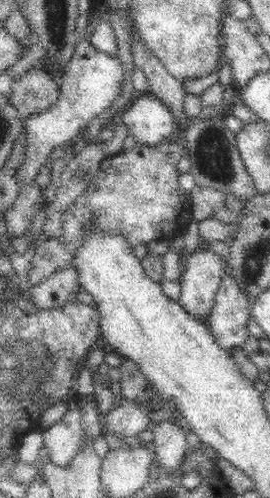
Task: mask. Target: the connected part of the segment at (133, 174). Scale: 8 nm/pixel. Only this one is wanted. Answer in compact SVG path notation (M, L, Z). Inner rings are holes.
M179 135L169 142L156 146L137 144L131 151L122 151L113 157L104 158L95 179L85 193L64 211L62 230L59 237L49 237L36 245L31 259L28 279L32 285L41 283L73 264L75 255L85 245L90 233L104 237L122 235L131 252L149 241L164 241L182 235L183 229L192 220L190 195L183 195L177 188L177 163L185 156Z

